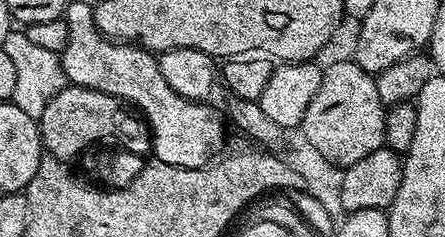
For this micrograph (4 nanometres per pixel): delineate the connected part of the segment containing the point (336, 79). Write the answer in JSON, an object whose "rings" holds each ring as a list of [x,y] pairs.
{"rings":[[[354,60],[337,62],[337,66],[323,69],[323,81],[313,94],[313,102],[309,102],[309,110],[305,110],[305,118],[301,127],[312,142],[314,149],[323,154],[331,163],[338,164],[342,169],[348,168],[353,162],[361,162],[365,154],[373,154],[373,150],[384,147],[385,118],[387,113],[381,98],[377,94],[375,76],[365,71]]]}

